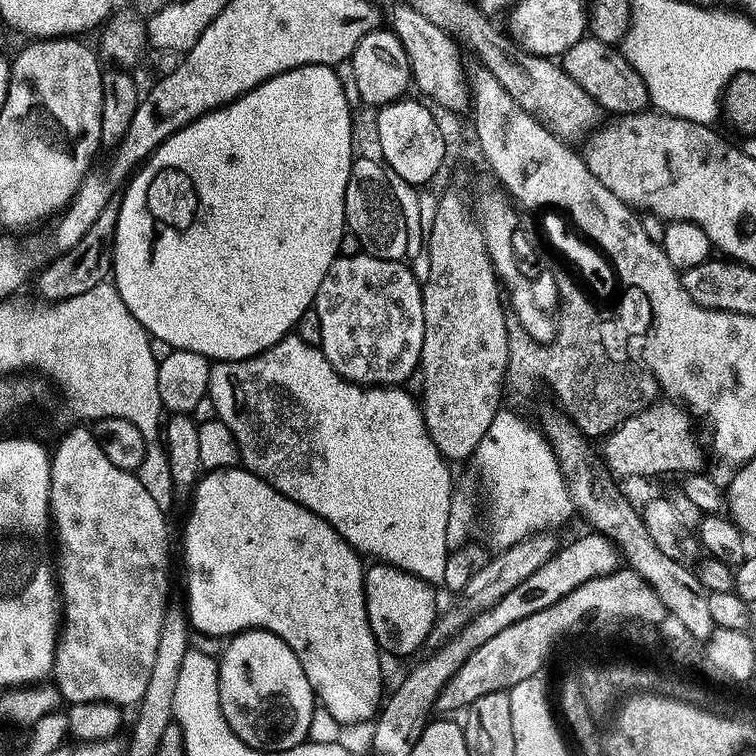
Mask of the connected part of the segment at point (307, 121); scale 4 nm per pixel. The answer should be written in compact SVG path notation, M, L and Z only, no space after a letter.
M307 64L304 67L292 68L290 71L280 72L278 75L272 76L266 83L262 83L259 87L244 93L243 96L237 97L236 100L221 107L217 112L206 112L199 119L192 122L193 125L188 130L188 148L178 144L174 145L173 148L166 148L167 146L159 147L156 152L156 157L158 156L156 166L148 166L149 164L146 164L139 169L139 172L141 171L140 179L127 186L118 210L116 234L114 242L112 241L112 280L118 291L122 294L122 302L126 302L127 309L134 314L134 318L138 319L139 324L147 329L153 339L164 341L173 348L194 350L195 353L200 353L214 362L223 362L225 360L244 360L246 357L256 356L262 350L276 345L282 337L289 335L293 331L305 310L313 307L318 288L320 288L320 284L322 284L322 280L326 276L331 264L339 255L342 236L346 234L345 190L349 182L349 174L352 172L352 162L354 159L354 151L352 152L352 118L348 105L350 105L350 100L343 92L339 78L337 78L337 74L331 65Z

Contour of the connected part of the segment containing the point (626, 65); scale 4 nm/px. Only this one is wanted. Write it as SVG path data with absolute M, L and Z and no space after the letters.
M595 38L579 40L562 57L562 67L570 80L575 80L580 89L596 101L601 109L615 114L635 114L649 107L648 87L638 74L638 70L624 57L623 51L613 45L603 44Z

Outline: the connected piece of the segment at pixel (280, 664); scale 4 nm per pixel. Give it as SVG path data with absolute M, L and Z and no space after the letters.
M248 629L245 632L239 632L229 639L229 644L219 659L219 705L222 706L223 717L226 718L232 733L242 742L246 742L252 749L258 749L262 754L268 752L280 752L286 754L290 749L298 744L305 743L308 737L310 721L313 718L313 710L316 707L316 699L310 686L309 679L306 678L306 672L302 669L302 664L298 661L290 646L286 645L284 639L278 638L273 632L264 629Z

